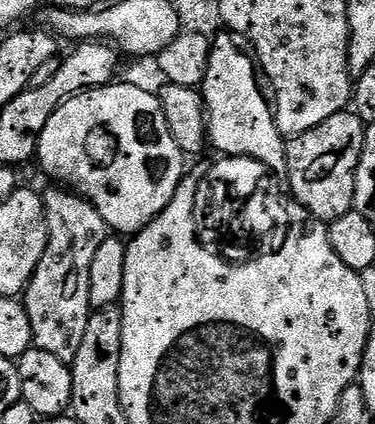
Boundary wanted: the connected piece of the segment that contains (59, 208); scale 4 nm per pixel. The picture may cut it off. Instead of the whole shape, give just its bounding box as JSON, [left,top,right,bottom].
[21,185,109,365]

